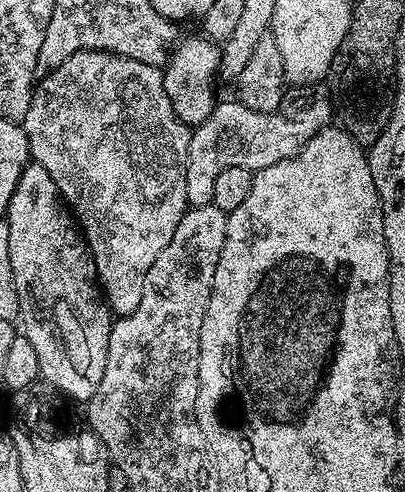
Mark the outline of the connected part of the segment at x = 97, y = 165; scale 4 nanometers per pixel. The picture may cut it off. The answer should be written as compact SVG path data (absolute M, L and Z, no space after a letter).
M78 51L70 55L61 65L46 72L42 79L34 88L31 104L21 121L21 126L29 141L30 158L34 162L40 163L45 169L45 173L49 173L49 177L53 177L53 181L59 186L59 194L63 202L67 204L72 216L77 220L78 226L87 240L87 247L91 250L97 282L108 308L116 316L128 315L133 313L133 309L137 309L137 305L141 305L145 273L149 273L149 269L153 269L153 261L157 261L157 257L161 257L161 249L165 249L165 245L169 245L169 240L173 238L173 229L177 229L181 217L187 212L185 165L189 153L191 131L188 124L180 121L173 113L173 105L165 93L162 70L153 65L145 65L141 61L133 61L129 57L112 55L109 51Z

